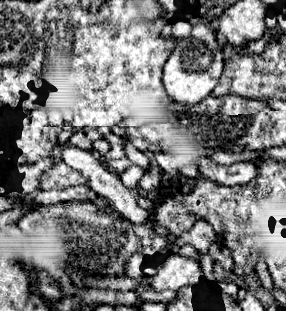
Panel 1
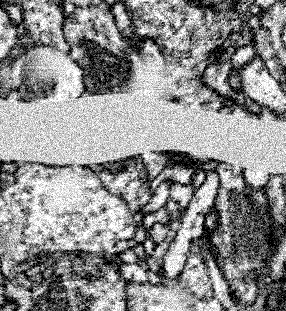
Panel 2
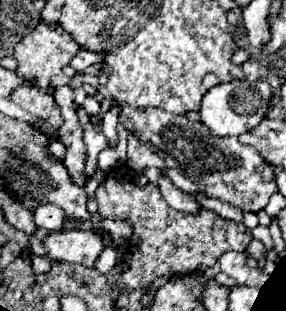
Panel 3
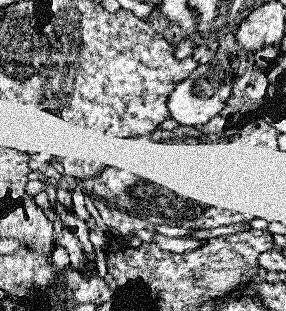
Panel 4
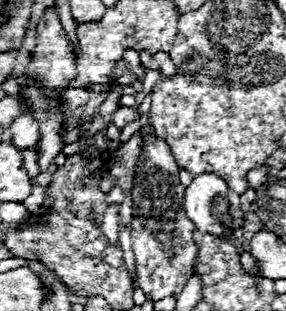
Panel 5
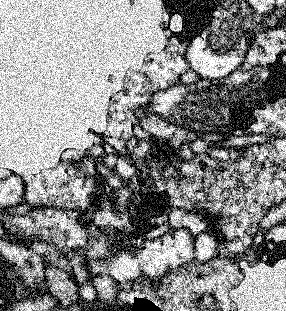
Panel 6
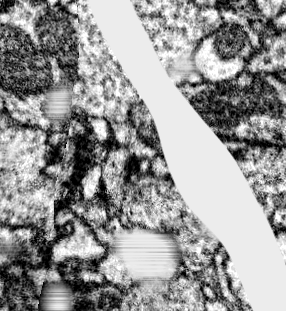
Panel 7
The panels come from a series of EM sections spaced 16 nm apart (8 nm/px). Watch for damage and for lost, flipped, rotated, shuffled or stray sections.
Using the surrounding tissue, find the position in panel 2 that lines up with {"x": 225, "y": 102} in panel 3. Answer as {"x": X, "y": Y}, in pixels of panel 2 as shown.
{"x": 55, "y": 90}

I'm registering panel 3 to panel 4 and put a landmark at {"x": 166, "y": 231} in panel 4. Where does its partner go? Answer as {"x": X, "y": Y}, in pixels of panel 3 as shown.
{"x": 173, "y": 178}

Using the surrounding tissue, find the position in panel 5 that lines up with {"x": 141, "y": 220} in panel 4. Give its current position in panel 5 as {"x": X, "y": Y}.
{"x": 131, "y": 183}

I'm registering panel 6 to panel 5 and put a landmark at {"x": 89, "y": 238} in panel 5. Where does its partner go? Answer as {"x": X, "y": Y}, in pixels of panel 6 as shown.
{"x": 237, "y": 175}

